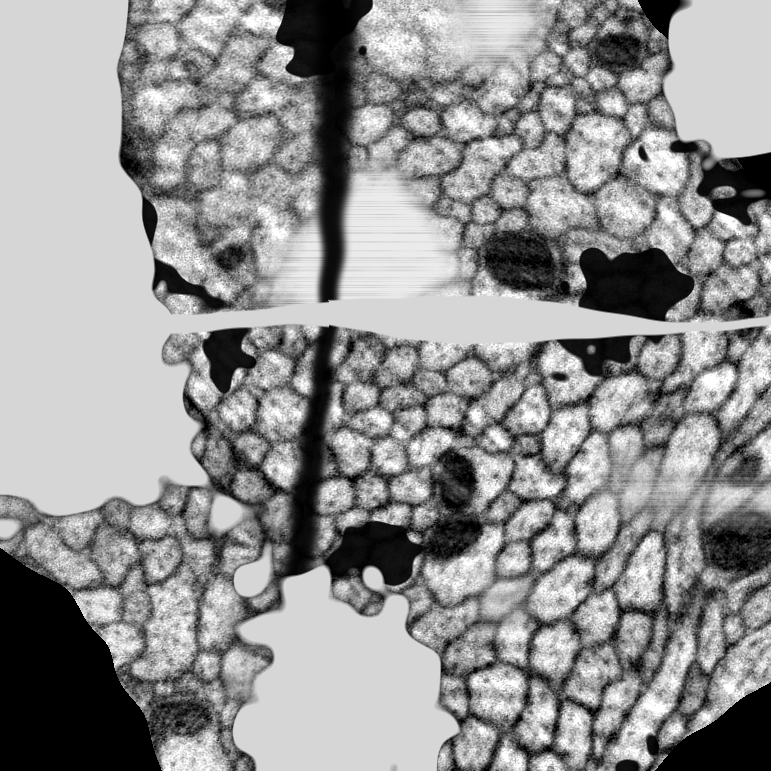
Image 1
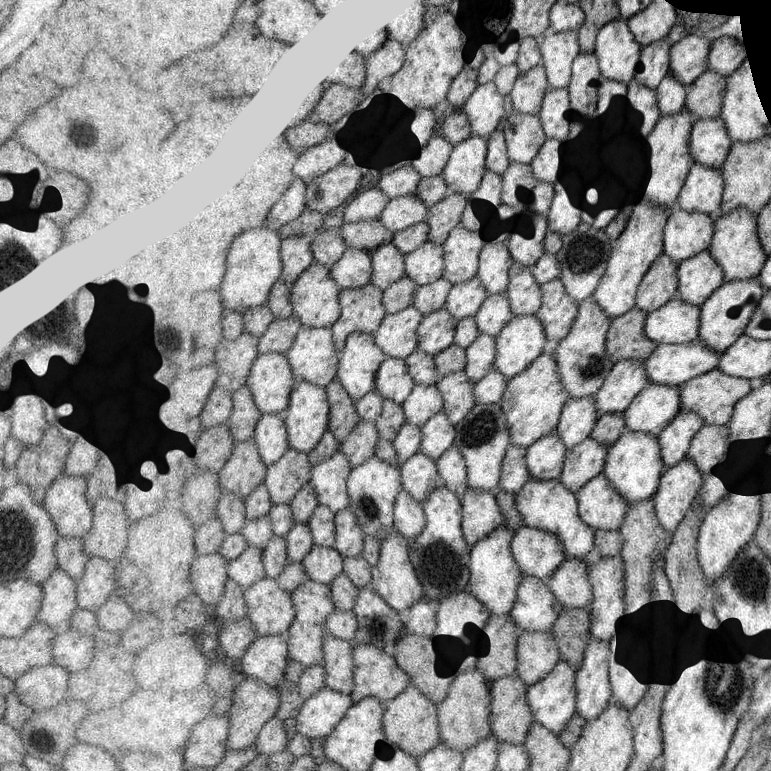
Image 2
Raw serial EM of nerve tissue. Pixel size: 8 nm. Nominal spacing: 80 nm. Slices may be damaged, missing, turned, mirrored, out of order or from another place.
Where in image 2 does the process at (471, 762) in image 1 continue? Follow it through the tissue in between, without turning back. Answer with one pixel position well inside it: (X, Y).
(700, 278)

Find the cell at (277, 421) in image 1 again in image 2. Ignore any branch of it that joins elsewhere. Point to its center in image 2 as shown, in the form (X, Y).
(315, 296)

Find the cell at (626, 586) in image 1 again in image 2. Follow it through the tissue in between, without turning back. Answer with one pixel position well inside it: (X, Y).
(684, 482)

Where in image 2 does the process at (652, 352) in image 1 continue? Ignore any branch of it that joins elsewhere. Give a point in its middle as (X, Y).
(539, 655)

